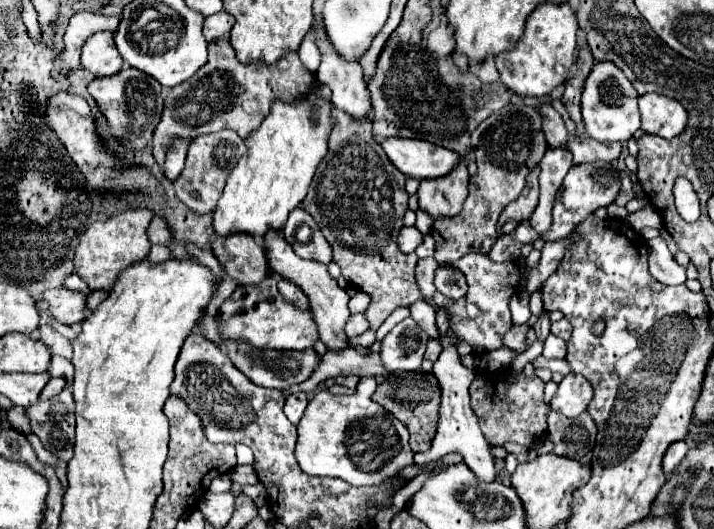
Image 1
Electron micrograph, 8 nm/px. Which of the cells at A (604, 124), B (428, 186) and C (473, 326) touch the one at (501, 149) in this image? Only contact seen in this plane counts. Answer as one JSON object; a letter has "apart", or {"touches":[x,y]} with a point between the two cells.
{"A":"apart","B":{"touches":[462,204]},"C":{"touches":[469,253]}}

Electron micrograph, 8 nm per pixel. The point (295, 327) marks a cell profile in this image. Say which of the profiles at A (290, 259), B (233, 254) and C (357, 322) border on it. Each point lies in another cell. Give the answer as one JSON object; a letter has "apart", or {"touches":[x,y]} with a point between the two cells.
{"A":{"touches":[315,322]},"B":{"touches":[256,283]},"C":"apart"}

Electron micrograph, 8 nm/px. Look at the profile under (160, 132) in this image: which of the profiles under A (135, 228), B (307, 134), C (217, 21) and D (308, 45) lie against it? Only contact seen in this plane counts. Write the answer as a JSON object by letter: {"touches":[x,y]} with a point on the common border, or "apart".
{"A":"apart","B":{"touches":[283,102]},"C":{"touches":[218,38]},"D":{"touches":[304,64]}}

